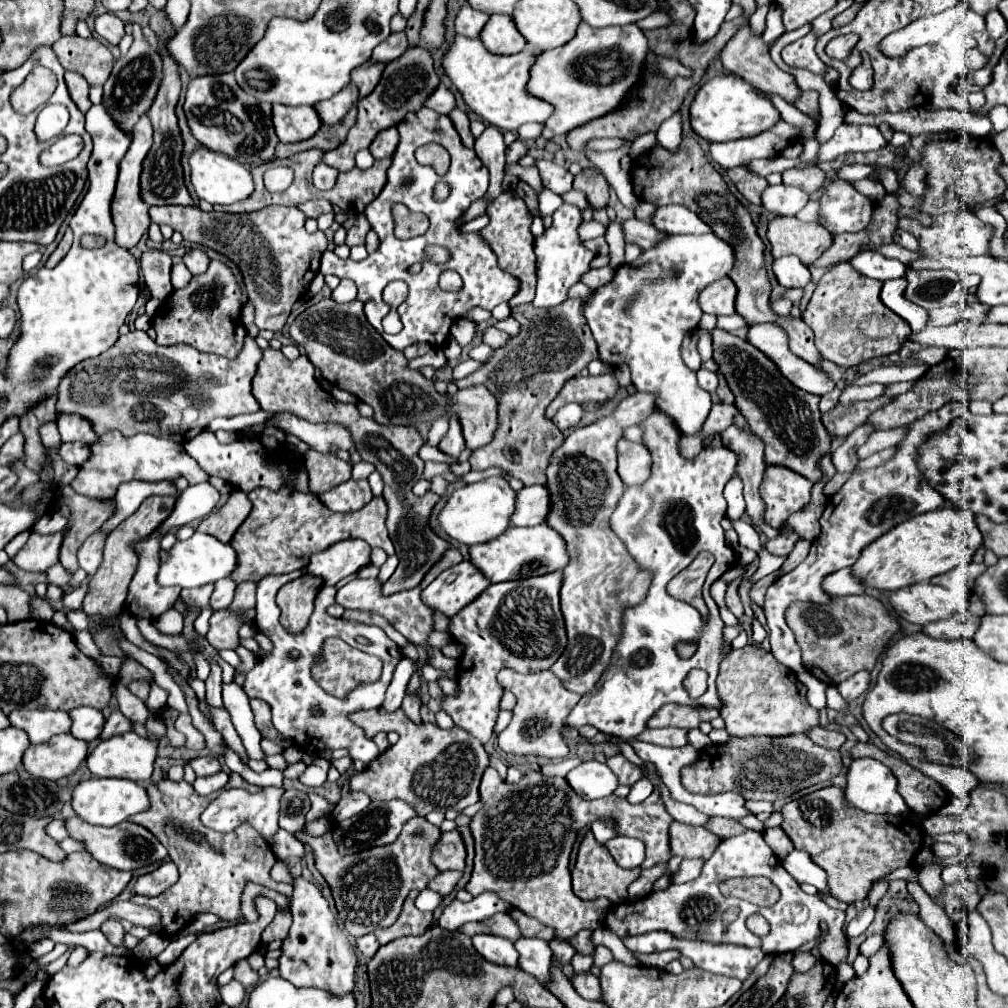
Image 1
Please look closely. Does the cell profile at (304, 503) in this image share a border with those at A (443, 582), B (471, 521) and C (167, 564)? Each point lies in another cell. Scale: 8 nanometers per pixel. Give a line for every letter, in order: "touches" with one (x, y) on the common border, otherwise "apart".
A: apart
B: apart
C: touches (236, 557)

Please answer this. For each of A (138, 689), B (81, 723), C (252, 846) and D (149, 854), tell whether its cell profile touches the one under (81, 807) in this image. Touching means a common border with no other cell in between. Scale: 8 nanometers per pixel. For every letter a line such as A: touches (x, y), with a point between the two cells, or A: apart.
A: apart
B: apart
C: touches (148, 806)
D: touches (97, 825)

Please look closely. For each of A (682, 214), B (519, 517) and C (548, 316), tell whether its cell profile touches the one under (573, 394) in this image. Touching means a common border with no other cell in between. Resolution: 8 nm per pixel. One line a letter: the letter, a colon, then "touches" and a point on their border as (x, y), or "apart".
A: apart
B: apart
C: touches (556, 396)

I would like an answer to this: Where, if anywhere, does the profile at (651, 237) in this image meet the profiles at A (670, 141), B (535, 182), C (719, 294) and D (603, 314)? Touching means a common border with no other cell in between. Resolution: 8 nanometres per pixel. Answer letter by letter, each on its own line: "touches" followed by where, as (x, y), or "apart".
A: apart
B: apart
C: apart
D: touches (655, 243)

